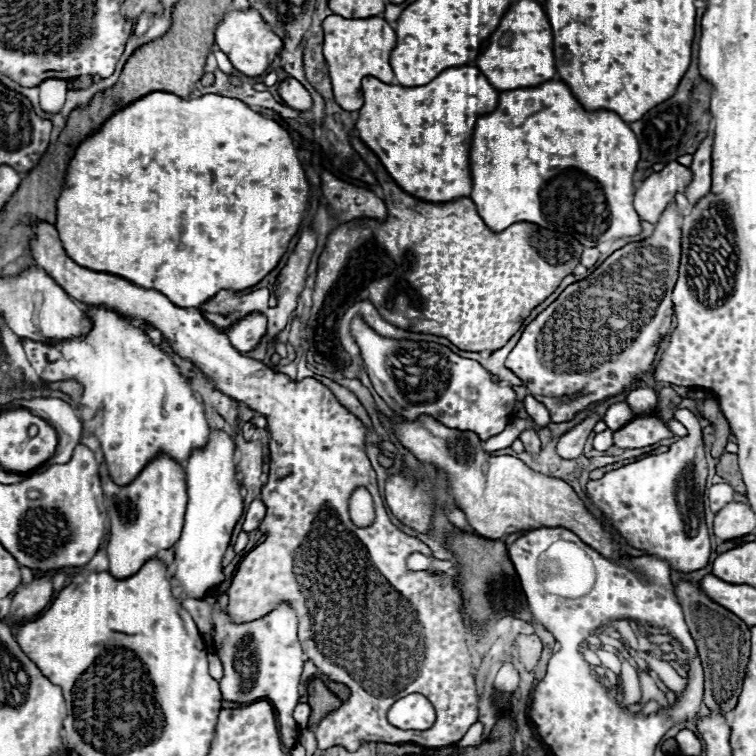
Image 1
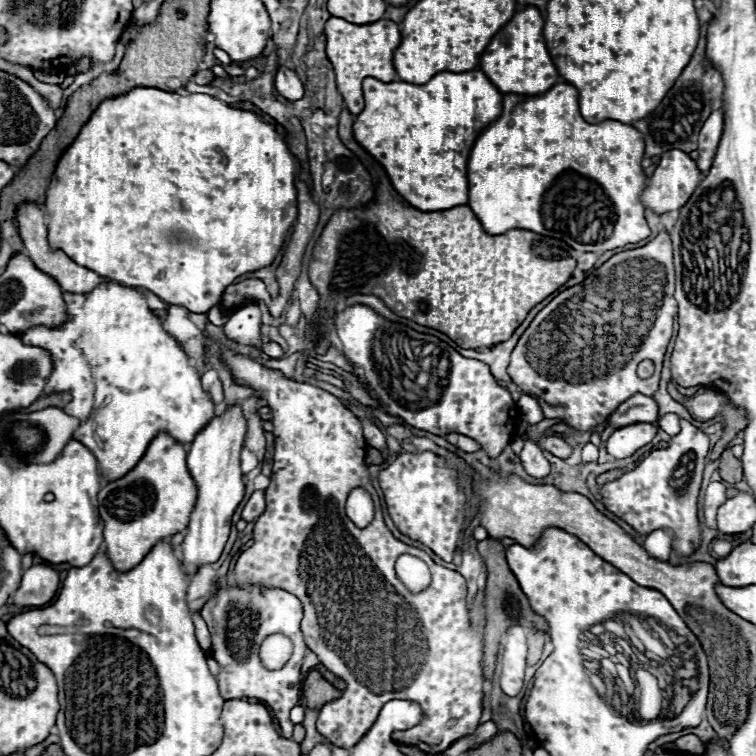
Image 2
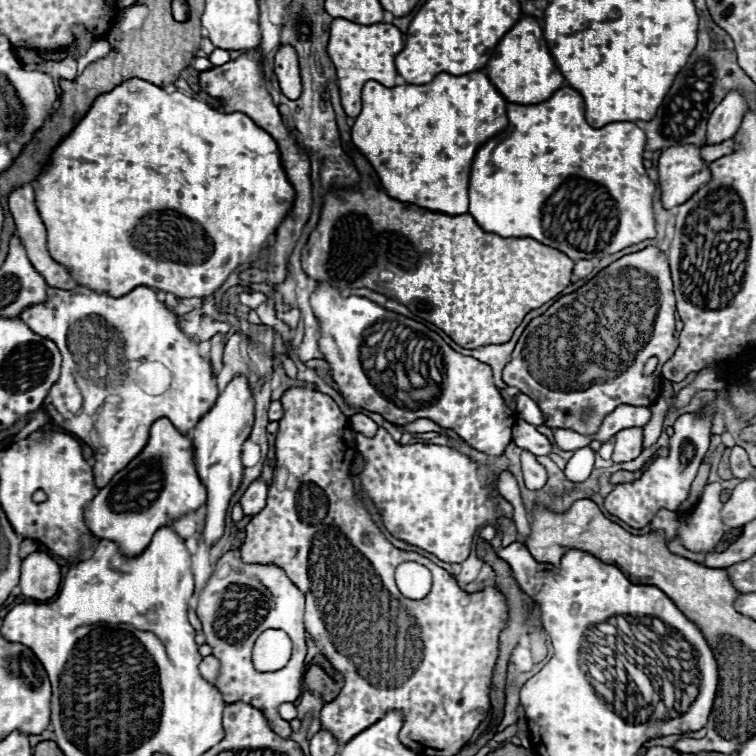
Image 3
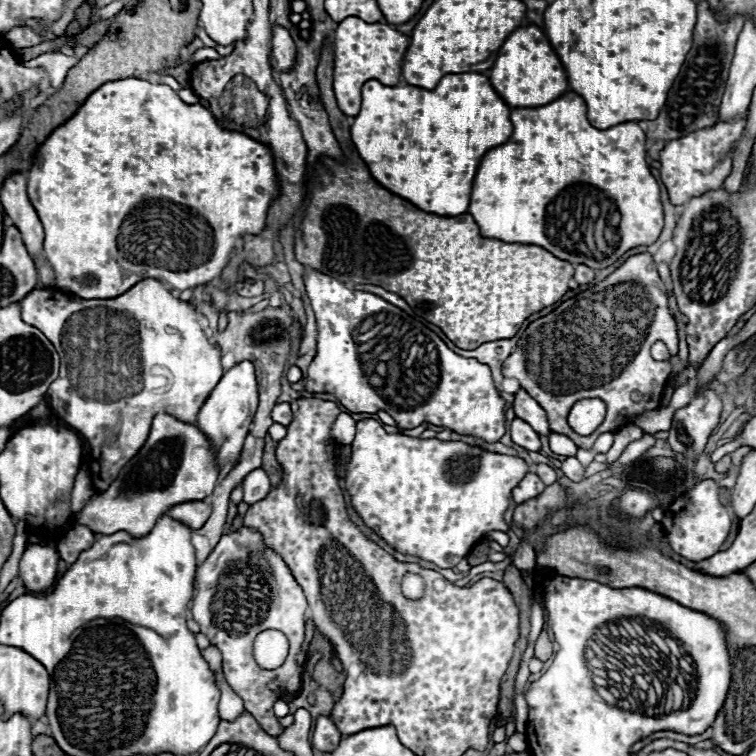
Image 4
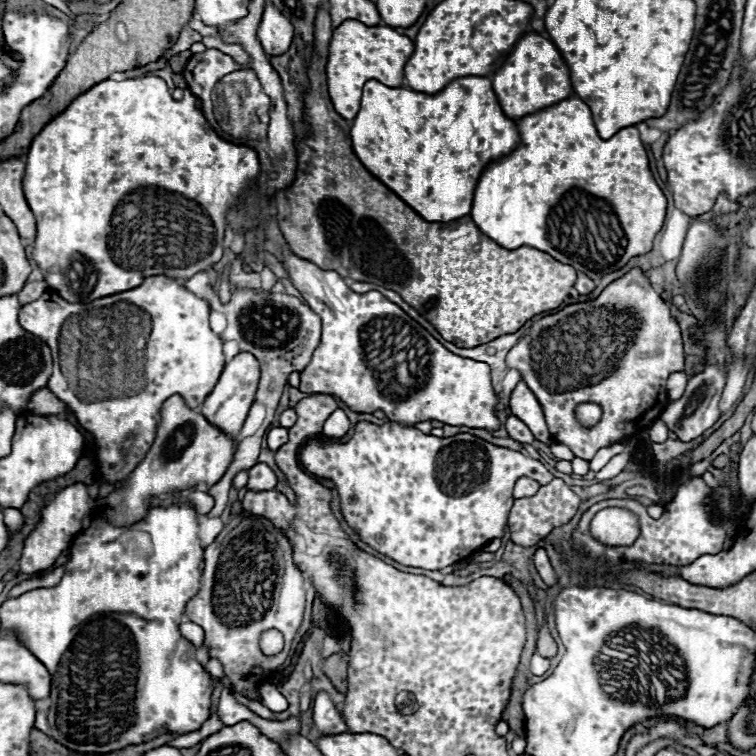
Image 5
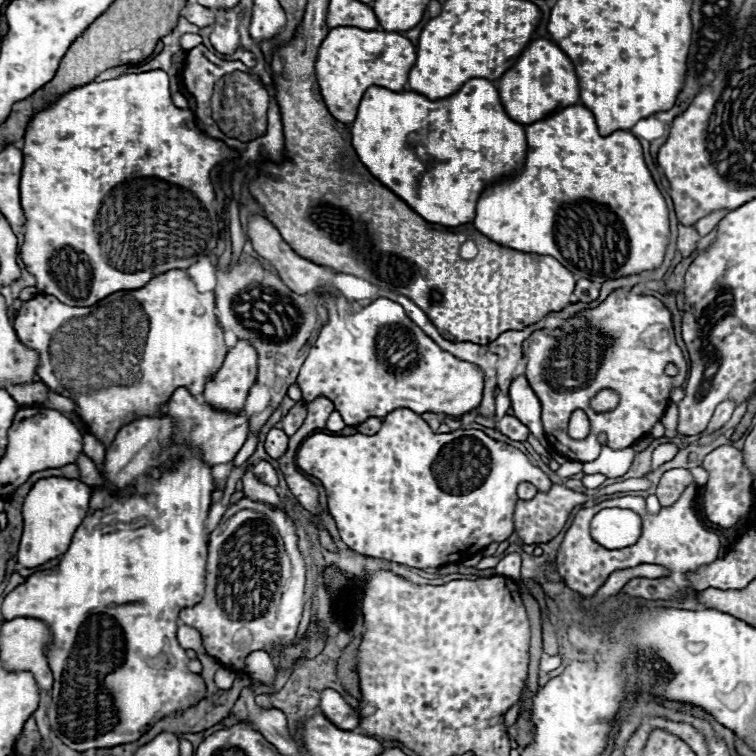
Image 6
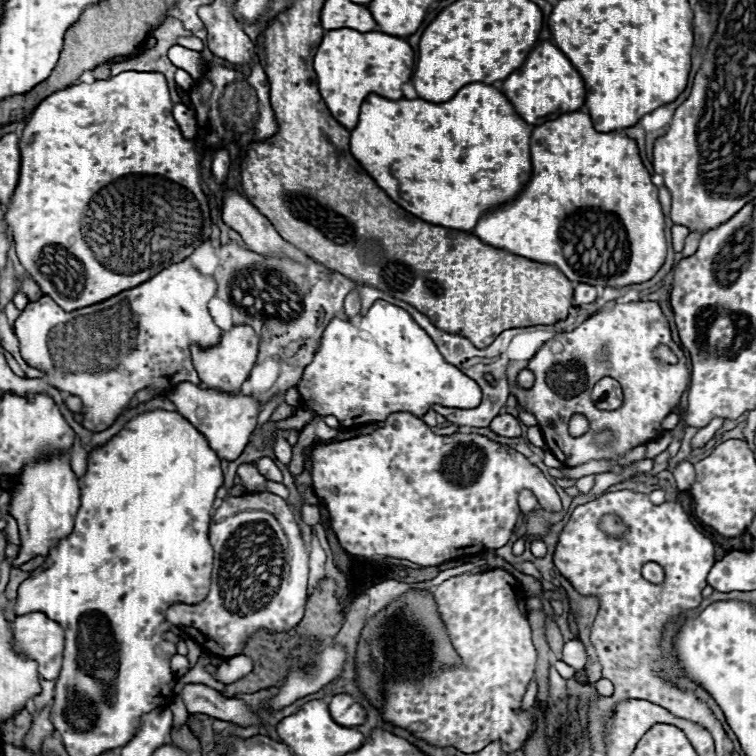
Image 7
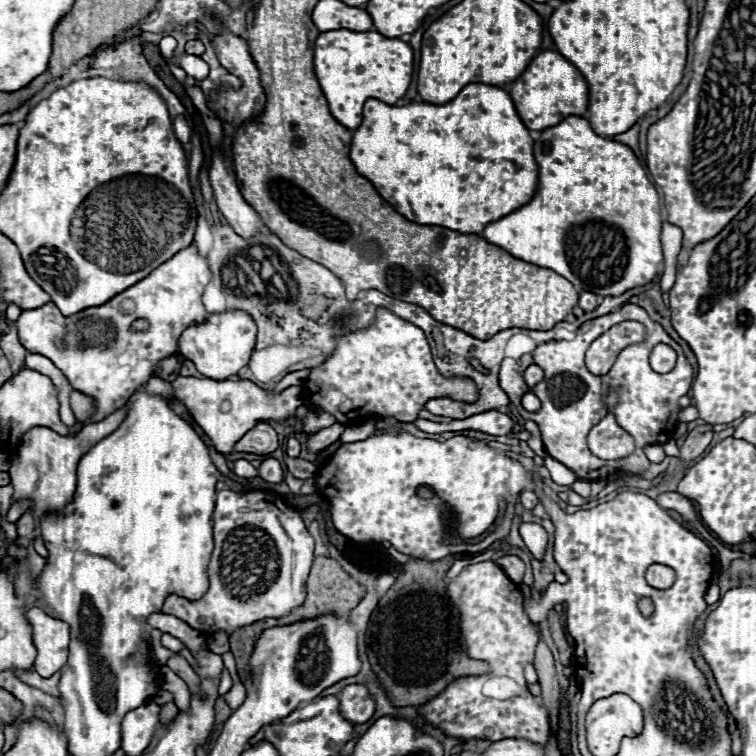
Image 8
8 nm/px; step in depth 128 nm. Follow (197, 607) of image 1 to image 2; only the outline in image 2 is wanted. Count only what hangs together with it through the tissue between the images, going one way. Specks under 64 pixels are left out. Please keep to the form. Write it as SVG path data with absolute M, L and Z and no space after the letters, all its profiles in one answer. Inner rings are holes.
M194 612L192 618L194 618L194 624L196 624L196 638L198 638L202 650L210 650L210 632L208 632L206 622L200 618L200 612Z

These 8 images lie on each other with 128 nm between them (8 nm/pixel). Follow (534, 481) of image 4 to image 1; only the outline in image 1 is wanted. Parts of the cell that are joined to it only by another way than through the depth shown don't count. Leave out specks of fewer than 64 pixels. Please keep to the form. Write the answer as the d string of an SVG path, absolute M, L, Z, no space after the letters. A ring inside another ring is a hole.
M528 428L520 434L520 440L524 442L526 446L526 452L530 454L538 454L540 452L540 438L538 438L538 432L534 428Z

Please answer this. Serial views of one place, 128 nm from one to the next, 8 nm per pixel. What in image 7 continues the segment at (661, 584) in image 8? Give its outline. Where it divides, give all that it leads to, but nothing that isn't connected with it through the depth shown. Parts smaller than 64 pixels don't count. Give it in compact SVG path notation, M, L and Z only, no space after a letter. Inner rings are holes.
M648 562L648 564L644 564L644 568L642 568L642 576L654 584L659 584L662 582L663 569L655 562Z

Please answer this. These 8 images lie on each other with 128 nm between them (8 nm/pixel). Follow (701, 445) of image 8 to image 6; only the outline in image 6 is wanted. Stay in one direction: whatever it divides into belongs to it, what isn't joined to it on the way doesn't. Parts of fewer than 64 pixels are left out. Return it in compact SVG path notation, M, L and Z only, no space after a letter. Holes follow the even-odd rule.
M732 400L722 402L722 404L716 408L716 412L714 412L714 416L712 416L708 428L704 430L704 434L712 434L712 432L720 430L720 428L730 420L730 416L732 416L732 412L734 412L734 406L736 406L736 404L734 404Z

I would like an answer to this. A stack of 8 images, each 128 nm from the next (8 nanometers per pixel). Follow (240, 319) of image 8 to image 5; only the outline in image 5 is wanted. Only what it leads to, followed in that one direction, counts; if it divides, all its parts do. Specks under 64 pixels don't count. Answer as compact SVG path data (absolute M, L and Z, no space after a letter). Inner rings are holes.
M238 354L230 364L224 366L218 384L214 386L214 390L206 396L204 404L202 404L202 416L214 424L216 428L220 428L226 436L230 436L232 440L238 440L238 434L244 426L244 420L248 416L248 410L254 402L256 396L256 388L258 388L258 378L260 378L260 368L258 368L258 360L252 354Z

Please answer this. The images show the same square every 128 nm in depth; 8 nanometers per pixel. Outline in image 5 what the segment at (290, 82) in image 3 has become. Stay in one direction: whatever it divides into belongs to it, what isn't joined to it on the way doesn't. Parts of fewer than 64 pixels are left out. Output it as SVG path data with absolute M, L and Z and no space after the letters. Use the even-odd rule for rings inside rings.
M266 4L262 24L258 28L258 40L268 56L282 56L292 42L292 24L278 14L272 4Z

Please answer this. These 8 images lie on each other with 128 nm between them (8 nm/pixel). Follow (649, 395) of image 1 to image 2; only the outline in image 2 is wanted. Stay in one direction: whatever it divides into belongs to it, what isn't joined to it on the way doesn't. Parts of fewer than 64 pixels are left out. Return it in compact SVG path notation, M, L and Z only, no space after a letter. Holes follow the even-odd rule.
M634 394L626 402L622 402L608 418L616 428L630 426L635 422L654 423L659 417L658 405L652 397Z

